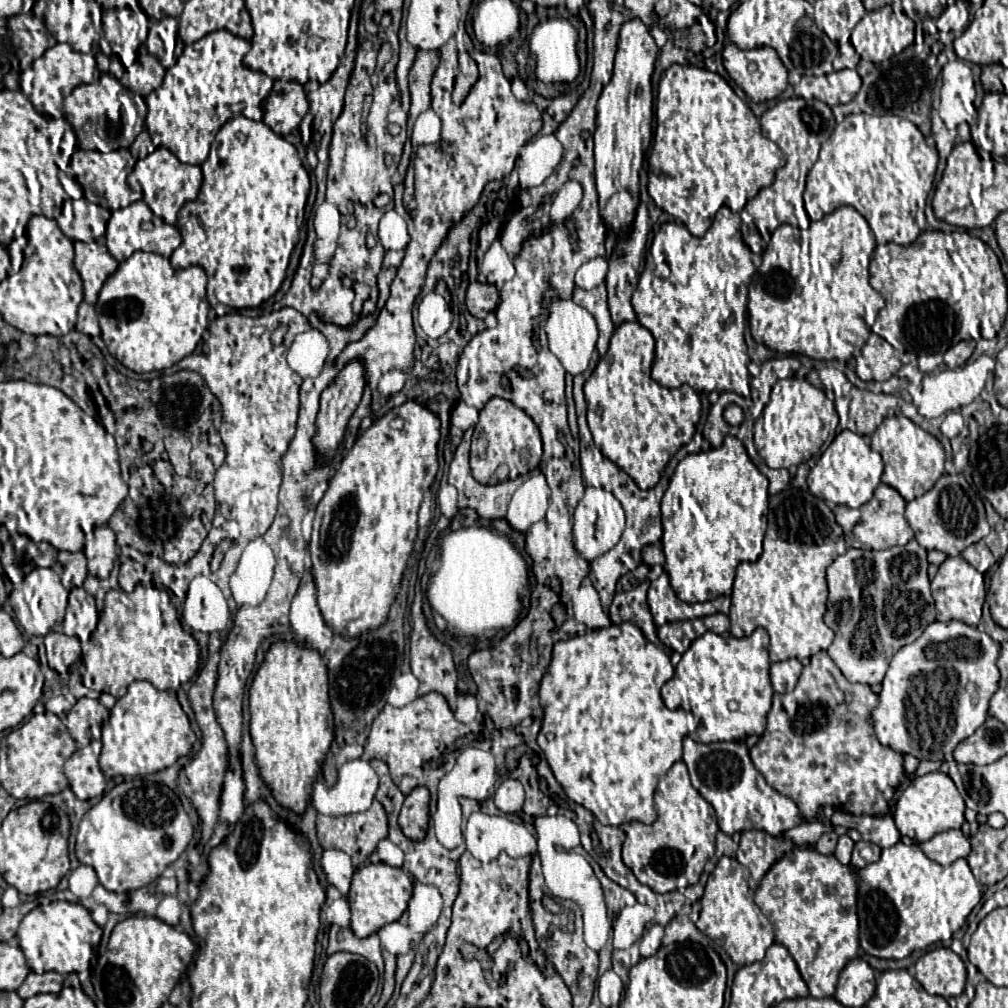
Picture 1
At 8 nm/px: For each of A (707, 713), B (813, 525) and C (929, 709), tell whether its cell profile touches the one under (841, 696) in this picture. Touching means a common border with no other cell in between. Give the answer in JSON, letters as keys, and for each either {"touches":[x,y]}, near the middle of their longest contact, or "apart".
{"A":{"touches":[766,717]},"B":{"touches":[817,652]},"C":{"touches":[874,734]}}

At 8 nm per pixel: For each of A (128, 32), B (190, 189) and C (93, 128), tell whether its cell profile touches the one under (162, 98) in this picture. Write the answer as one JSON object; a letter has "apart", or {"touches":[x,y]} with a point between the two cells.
{"A":"apart","B":{"touches":[177,156]},"C":{"touches":[147,112]}}

